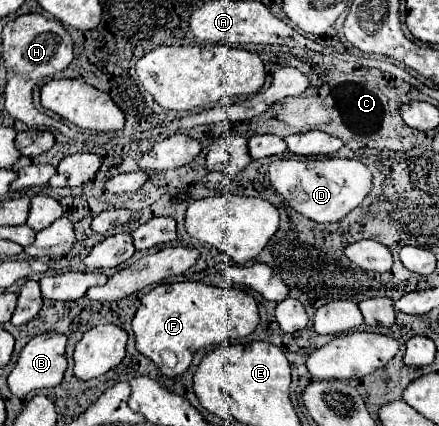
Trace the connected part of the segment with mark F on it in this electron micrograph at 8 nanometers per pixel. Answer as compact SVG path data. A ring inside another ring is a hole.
M180 281L158 285L146 293L140 299L140 307L132 319L132 329L136 337L136 349L154 361L164 375L176 377L190 367L192 355L198 349L246 337L256 329L258 321L258 305L252 295L240 289ZM166 355L172 355L174 361L166 361Z

